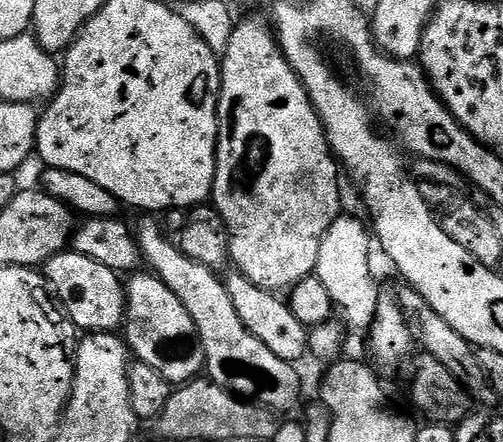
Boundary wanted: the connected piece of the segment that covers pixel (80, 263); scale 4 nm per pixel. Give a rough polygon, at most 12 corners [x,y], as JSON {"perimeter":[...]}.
{"perimeter":[[65,249],[43,264],[77,332],[123,328],[126,283]]}

